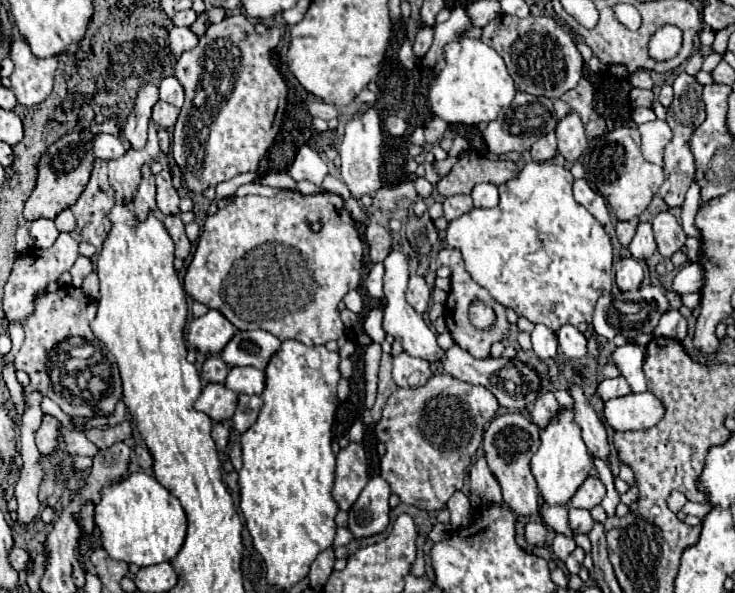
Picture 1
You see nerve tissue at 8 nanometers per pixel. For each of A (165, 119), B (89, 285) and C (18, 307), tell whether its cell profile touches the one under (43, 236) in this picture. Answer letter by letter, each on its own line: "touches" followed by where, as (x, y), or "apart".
A: apart
B: apart
C: touches (51, 245)

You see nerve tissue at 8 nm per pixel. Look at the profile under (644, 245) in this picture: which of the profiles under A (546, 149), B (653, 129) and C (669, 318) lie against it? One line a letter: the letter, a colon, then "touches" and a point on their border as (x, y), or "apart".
A: apart
B: apart
C: apart

